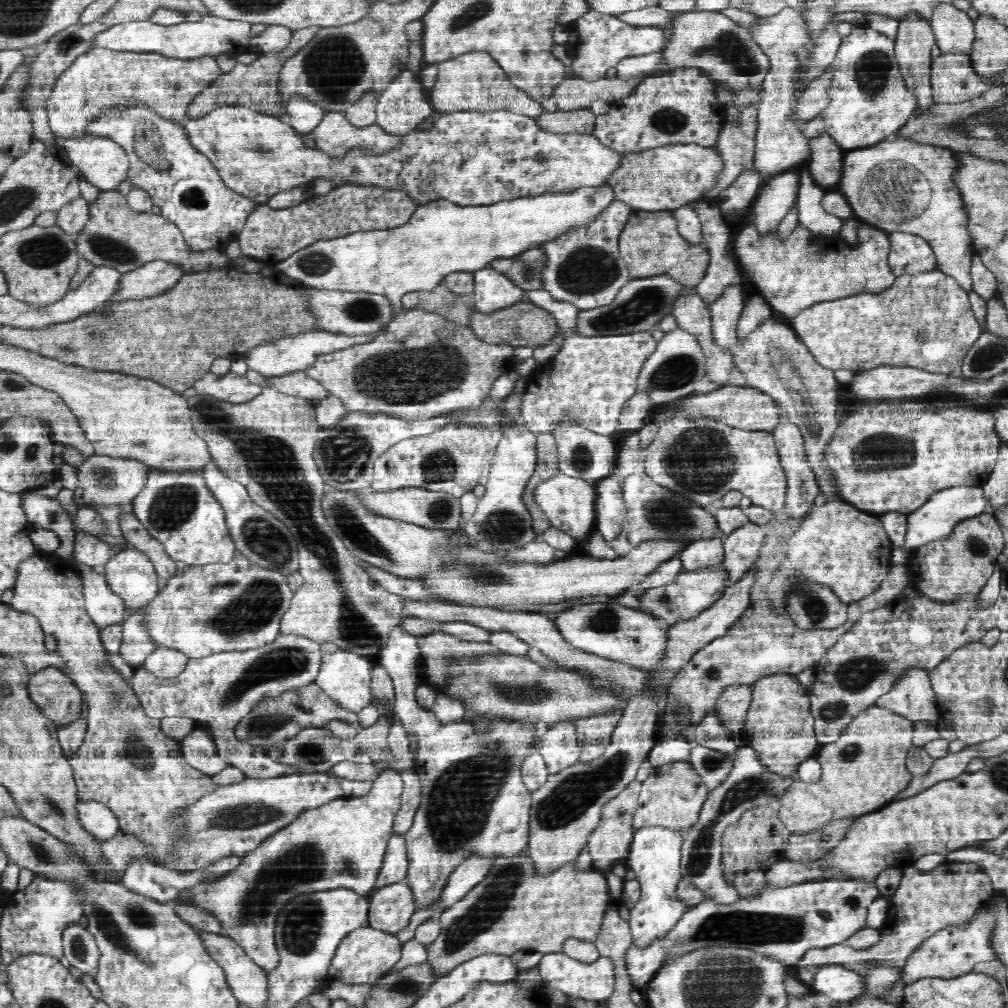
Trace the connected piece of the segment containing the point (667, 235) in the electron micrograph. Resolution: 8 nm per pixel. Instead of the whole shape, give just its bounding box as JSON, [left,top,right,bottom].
[619,209,711,285]

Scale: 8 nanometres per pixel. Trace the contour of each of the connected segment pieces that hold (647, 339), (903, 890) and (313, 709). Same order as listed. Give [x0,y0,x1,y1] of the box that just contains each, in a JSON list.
[[512,290,656,436],[798,859,994,972],[234,683,359,752]]

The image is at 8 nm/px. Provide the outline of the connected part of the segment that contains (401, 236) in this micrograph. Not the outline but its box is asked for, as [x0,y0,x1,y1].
[275,186,614,316]

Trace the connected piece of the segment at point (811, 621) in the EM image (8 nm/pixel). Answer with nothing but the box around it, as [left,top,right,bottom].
[786,584,847,630]

